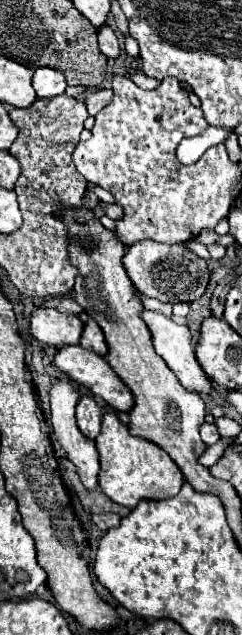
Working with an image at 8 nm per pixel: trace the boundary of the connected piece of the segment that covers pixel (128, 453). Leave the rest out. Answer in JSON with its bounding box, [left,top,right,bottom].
[96,412,184,508]

